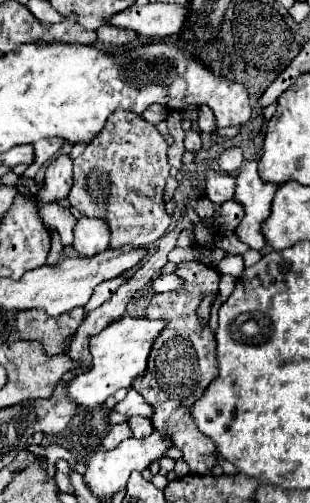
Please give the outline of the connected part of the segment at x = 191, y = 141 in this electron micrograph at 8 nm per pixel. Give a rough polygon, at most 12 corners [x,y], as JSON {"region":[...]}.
{"region":[[186,131],[184,145],[188,151],[202,149],[200,131]]}

